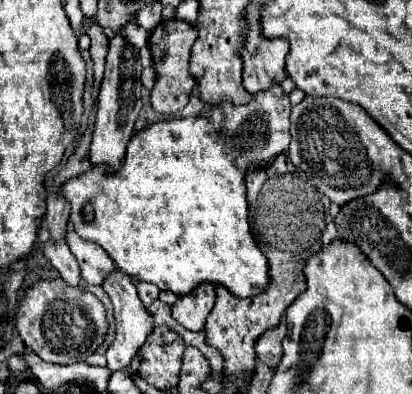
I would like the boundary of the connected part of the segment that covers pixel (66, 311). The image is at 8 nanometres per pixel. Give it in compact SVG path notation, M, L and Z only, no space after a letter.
M62 279L38 281L32 285L16 313L16 329L26 347L32 349L46 363L78 363L86 361L106 339L108 321L104 305L94 293L82 291L82 287L70 287Z

